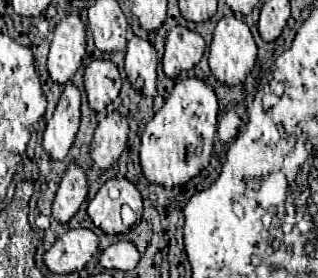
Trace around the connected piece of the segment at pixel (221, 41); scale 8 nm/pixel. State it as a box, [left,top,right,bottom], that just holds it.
[210,16,256,84]

